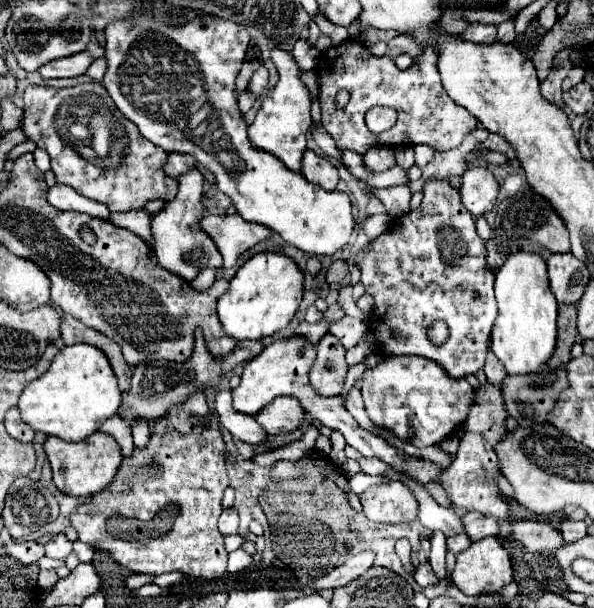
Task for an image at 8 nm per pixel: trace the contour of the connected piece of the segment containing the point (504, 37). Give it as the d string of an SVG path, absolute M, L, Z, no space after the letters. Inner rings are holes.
M510 19L497 26L497 40L502 43L513 43L516 39L514 20Z

